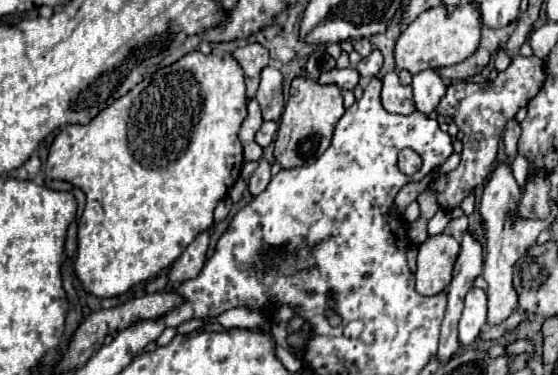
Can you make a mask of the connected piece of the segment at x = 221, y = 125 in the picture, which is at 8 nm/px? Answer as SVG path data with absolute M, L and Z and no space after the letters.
M189 52L175 64L157 70L153 76L145 78L141 84L137 84L131 92L127 92L123 98L115 100L111 106L101 110L89 124L71 124L65 126L55 142L49 148L49 158L45 164L45 176L51 180L65 180L73 182L83 190L87 196L87 206L83 210L83 216L79 220L79 232L77 232L77 258L75 258L75 276L81 280L85 292L97 296L97 298L113 298L125 294L133 286L147 282L149 278L155 278L161 270L167 270L181 254L183 250L201 234L201 230L207 230L213 224L213 210L215 206L227 196L231 186L237 182L241 166L243 166L243 146L239 142L239 130L241 122L247 114L247 96L245 96L245 82L243 82L243 70L233 60L231 54L201 54L201 52Z

